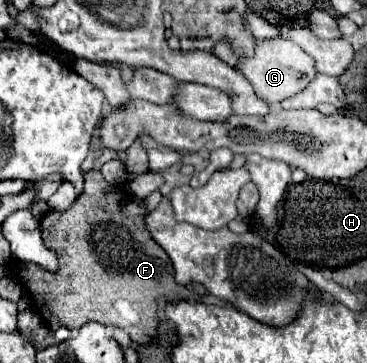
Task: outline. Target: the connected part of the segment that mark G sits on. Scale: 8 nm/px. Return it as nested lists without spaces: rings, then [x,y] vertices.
[[[288,38],[258,42],[256,54],[252,58],[240,58],[238,70],[252,82],[256,94],[268,104],[278,104],[284,98],[294,96],[296,92],[304,90],[318,74],[314,66],[314,58],[310,58],[300,46],[296,46]]]

